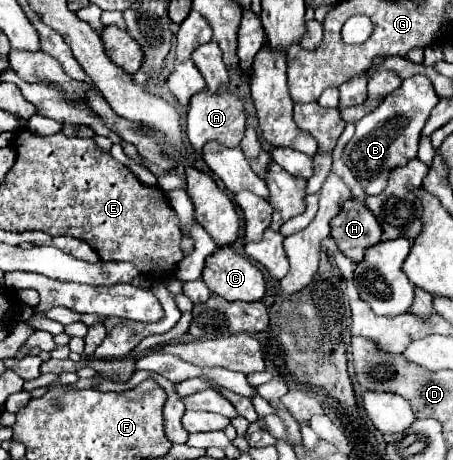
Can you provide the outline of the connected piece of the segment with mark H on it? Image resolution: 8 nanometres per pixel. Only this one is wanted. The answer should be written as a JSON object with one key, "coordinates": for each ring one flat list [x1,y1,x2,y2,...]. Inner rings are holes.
{"coordinates":[[347,200,331,220,331,238,347,258,361,262,365,250,381,242,381,226,377,226,377,220,363,202]]}

